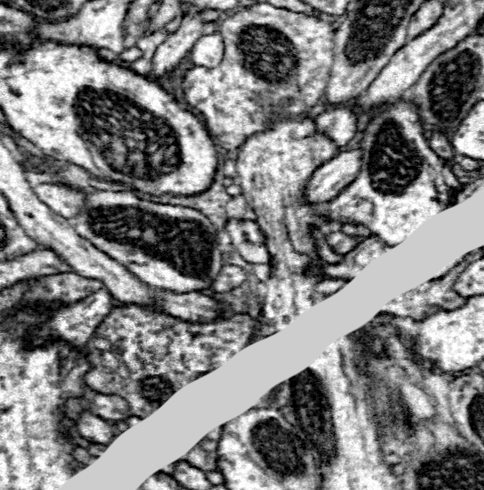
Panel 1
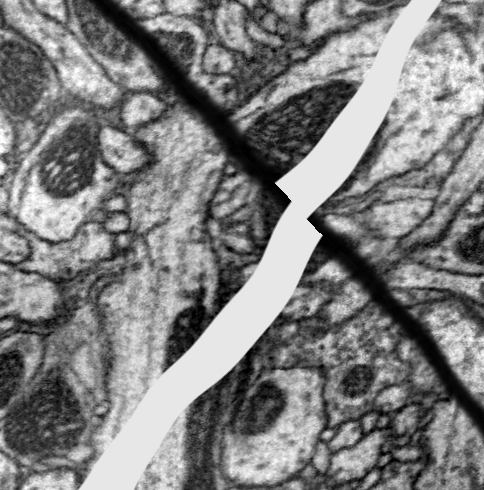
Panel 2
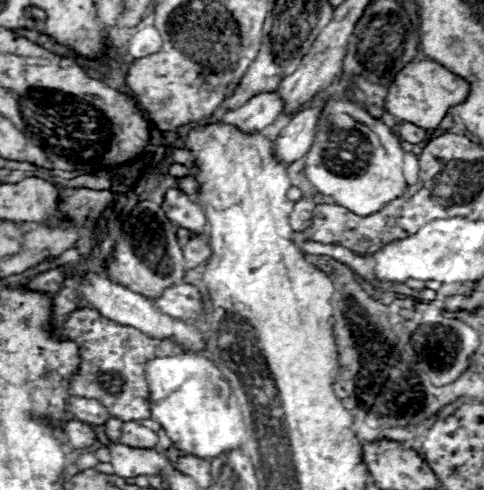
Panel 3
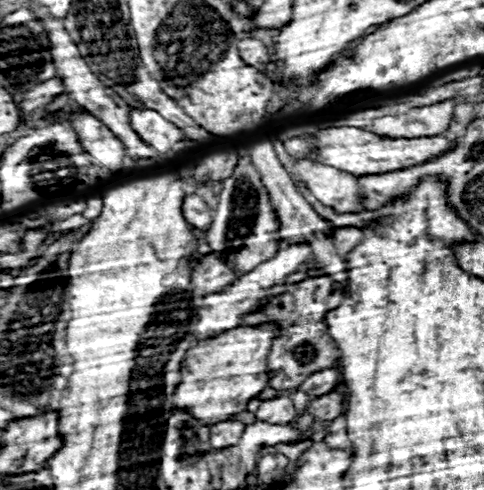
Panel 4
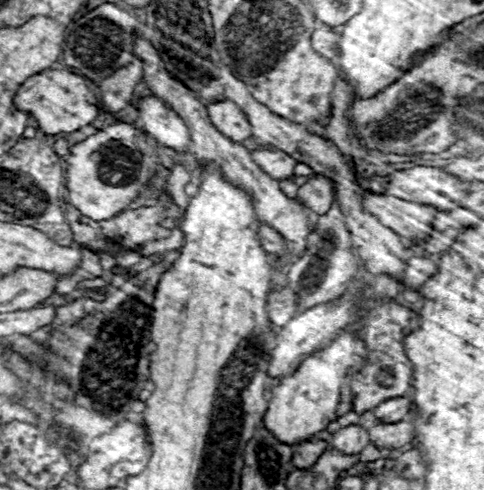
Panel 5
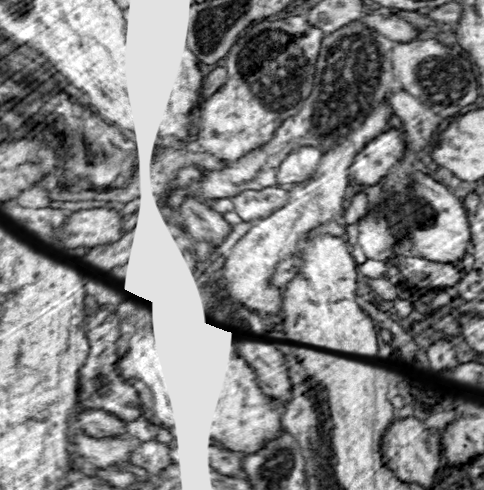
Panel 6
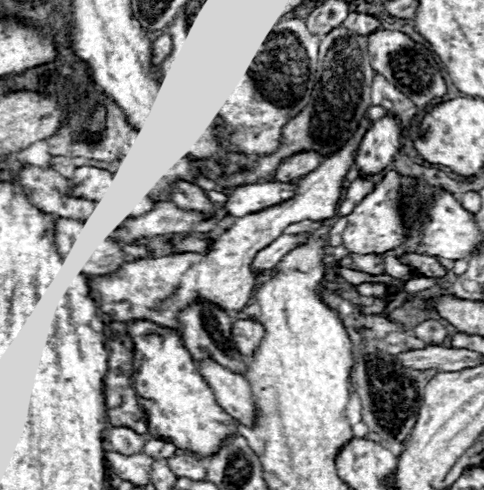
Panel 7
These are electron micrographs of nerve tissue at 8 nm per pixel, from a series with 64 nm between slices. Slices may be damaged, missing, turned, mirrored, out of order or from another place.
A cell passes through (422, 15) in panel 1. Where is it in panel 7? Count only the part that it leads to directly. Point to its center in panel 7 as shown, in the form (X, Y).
(361, 24)

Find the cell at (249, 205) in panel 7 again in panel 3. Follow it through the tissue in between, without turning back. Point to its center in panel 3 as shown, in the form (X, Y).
(186, 158)

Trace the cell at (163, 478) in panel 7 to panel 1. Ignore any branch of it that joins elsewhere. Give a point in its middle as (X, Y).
(190, 477)

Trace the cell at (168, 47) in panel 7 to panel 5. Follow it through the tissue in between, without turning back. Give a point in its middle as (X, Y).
(322, 41)

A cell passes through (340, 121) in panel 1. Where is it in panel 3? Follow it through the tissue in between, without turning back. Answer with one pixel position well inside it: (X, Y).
(260, 112)

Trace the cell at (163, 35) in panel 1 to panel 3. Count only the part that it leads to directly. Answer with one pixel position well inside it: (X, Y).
(111, 7)

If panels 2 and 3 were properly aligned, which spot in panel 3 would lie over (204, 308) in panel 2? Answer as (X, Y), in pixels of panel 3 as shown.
(226, 314)

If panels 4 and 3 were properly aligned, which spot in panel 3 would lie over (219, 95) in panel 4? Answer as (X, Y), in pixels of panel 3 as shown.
(183, 85)

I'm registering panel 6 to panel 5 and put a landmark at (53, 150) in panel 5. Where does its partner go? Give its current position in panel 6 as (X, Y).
(481, 197)

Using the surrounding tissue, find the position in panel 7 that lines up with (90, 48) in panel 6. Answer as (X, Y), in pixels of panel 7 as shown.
(94, 17)

